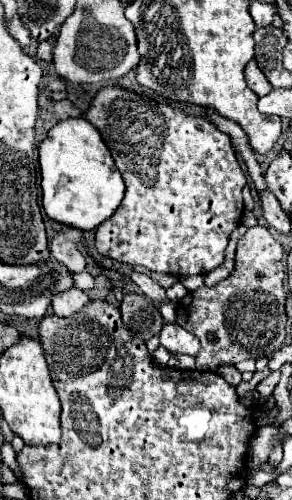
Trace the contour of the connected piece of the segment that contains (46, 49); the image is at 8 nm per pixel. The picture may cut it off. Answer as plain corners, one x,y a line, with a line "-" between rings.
56,35
52,39
48,39
48,41
38,43
38,47
36,47
36,59
52,61
52,45
54,45
54,39
56,39

